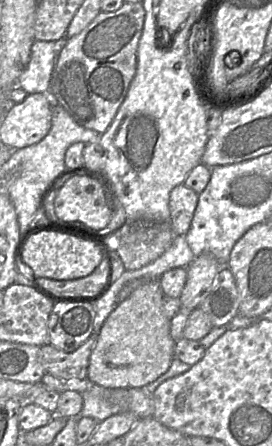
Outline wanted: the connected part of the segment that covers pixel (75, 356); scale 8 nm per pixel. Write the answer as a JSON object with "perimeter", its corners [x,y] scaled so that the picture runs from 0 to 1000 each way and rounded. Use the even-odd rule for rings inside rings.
{"perimeter":[[[364,747],[335,753],[276,787],[235,789],[169,771],[147,778],[147,812],[165,830],[228,852],[313,850],[324,839],[324,816]]]}

